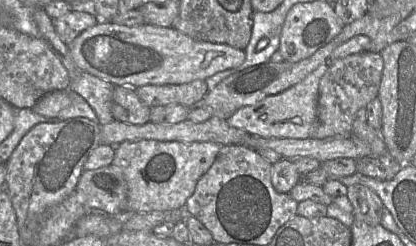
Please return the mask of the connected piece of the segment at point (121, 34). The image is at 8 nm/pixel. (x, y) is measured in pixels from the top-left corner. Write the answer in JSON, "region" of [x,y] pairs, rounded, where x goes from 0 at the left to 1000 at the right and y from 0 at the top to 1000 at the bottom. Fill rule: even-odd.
{"region":[[[236,89],[185,146],[163,195],[197,293],[264,333],[276,354],[325,362],[349,346],[433,346],[495,325],[519,297],[572,272],[591,244],[587,203],[543,179],[474,167],[416,110],[361,98],[305,110]]]}

